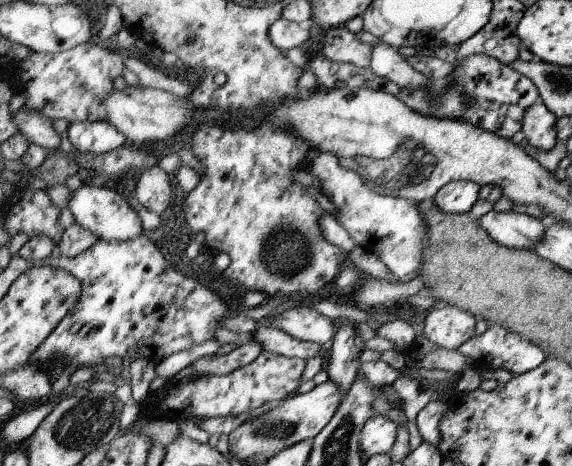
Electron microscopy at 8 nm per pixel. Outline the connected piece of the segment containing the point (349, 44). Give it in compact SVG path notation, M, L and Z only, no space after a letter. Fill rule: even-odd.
M338 26L332 30L326 30L322 48L320 48L322 58L336 62L336 64L354 64L358 68L368 68L370 66L370 56L372 56L372 46L362 44L356 34L348 32L346 26Z

